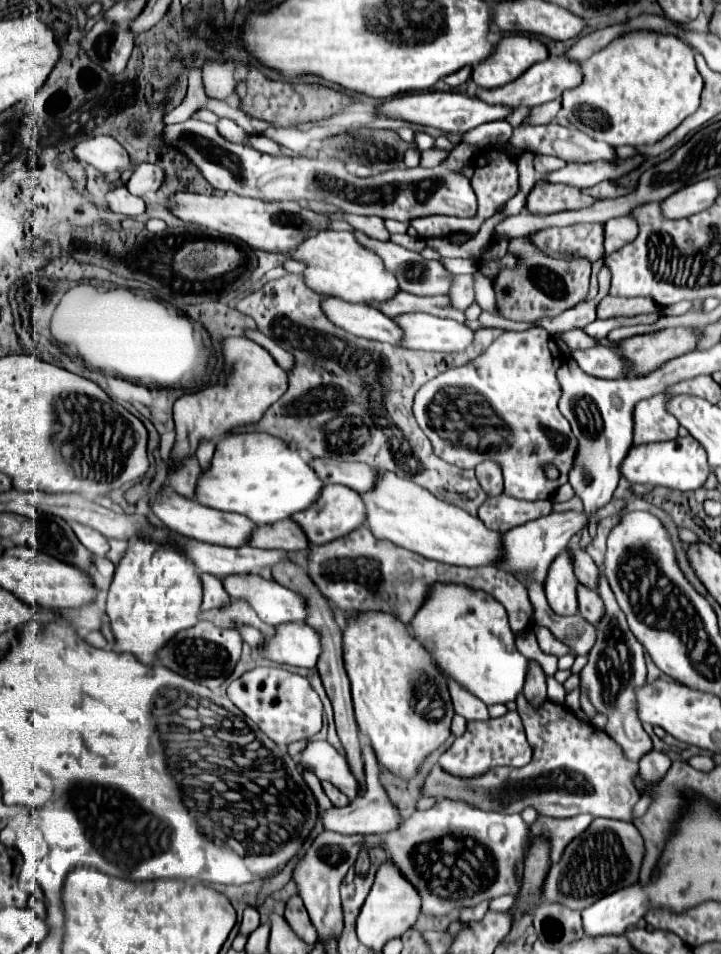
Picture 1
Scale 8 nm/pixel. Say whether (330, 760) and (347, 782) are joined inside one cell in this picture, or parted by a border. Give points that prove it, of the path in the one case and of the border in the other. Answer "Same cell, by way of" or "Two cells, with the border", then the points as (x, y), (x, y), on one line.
Same cell, by way of (338, 771)

